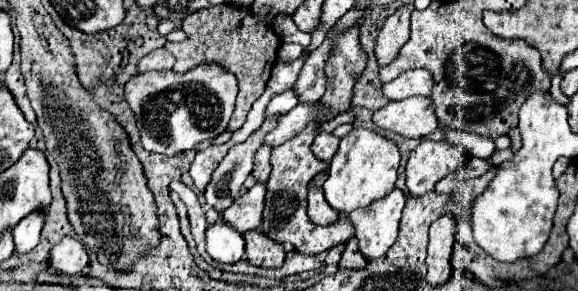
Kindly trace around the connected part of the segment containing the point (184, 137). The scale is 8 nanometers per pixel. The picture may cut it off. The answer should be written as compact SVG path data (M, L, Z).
M199 65L183 75L173 71L147 71L125 85L125 99L135 113L143 147L167 157L195 149L199 143L213 141L225 133L235 109L235 97L235 75L219 69L219 65Z

